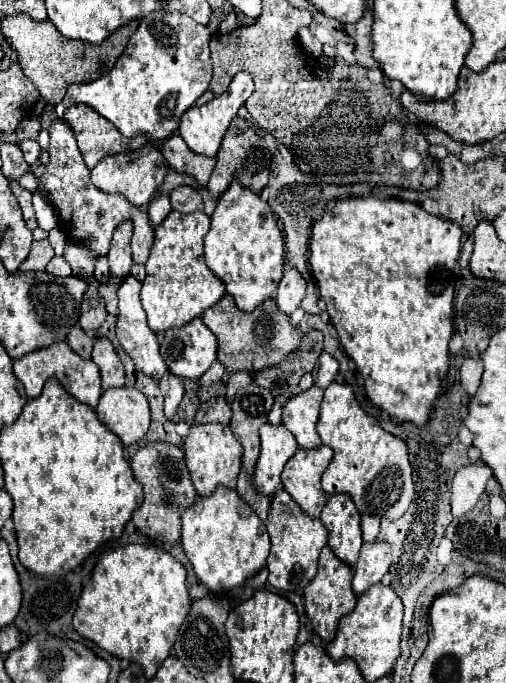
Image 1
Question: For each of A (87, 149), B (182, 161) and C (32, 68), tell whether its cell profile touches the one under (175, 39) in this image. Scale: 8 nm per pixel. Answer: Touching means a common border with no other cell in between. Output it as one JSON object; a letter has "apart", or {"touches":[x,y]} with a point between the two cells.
{"A":{"touches":[111,122]},"B":{"touches":[167,137]},"C":{"touches":[111,67]}}

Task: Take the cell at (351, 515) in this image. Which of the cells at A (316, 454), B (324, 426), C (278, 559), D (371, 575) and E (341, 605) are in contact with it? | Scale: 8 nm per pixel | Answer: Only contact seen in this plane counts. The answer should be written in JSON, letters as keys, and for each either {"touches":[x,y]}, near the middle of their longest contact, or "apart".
{"A":{"touches":[323,506]},"B":{"touches":[351,500]},"C":{"touches":[325,530]},"D":{"touches":[358,554]},"E":{"touches":[337,556]}}

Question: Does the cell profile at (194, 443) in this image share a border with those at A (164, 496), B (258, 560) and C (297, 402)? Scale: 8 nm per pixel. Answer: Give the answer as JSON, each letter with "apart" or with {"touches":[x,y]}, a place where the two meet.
{"A":{"touches":[188,471]},"B":{"touches":[215,489]},"C":"apart"}

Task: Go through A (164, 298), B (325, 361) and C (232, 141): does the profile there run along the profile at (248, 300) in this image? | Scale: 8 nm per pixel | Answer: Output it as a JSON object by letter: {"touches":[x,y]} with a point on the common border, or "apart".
{"A":{"touches":[205,261]},"B":"apart","C":{"touches":[239,184]}}

